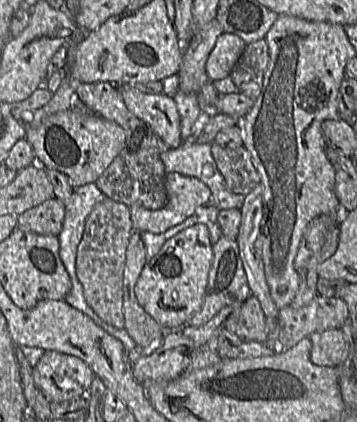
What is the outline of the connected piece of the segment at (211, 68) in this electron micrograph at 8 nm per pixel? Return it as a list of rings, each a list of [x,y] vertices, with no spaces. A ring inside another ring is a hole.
[[[221,33],[206,63],[206,71],[210,80],[215,81],[228,77],[245,47],[246,43],[238,35]]]

